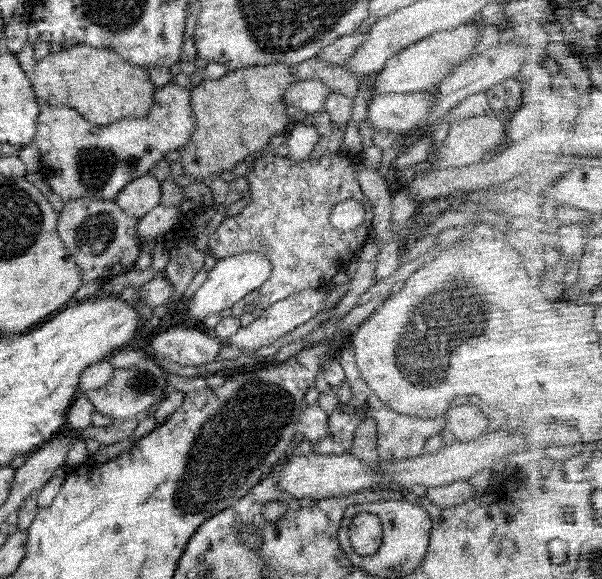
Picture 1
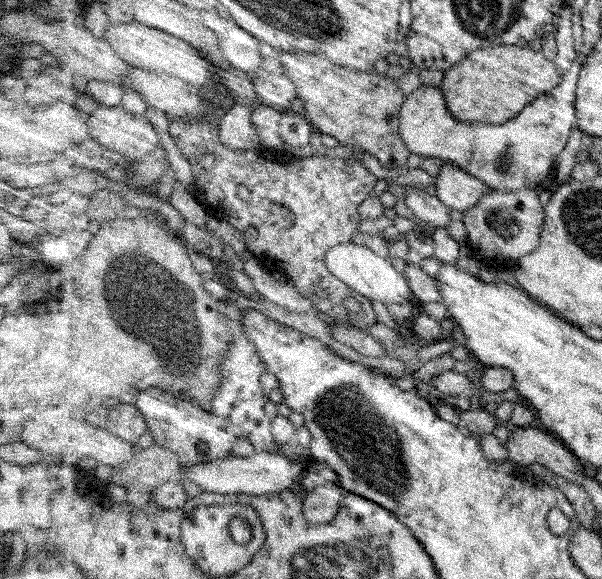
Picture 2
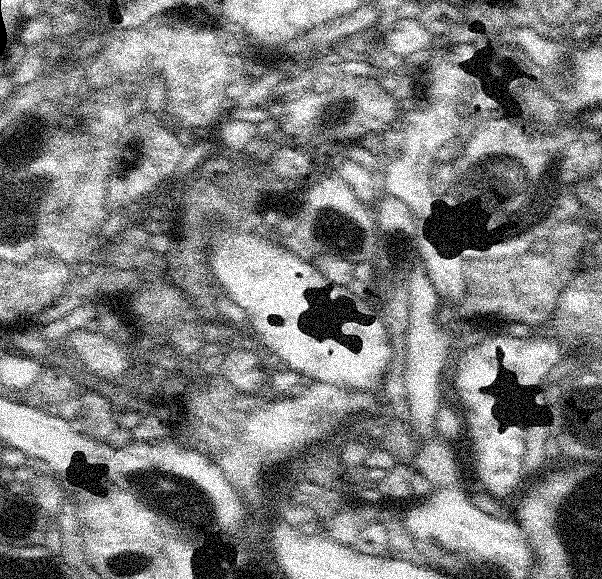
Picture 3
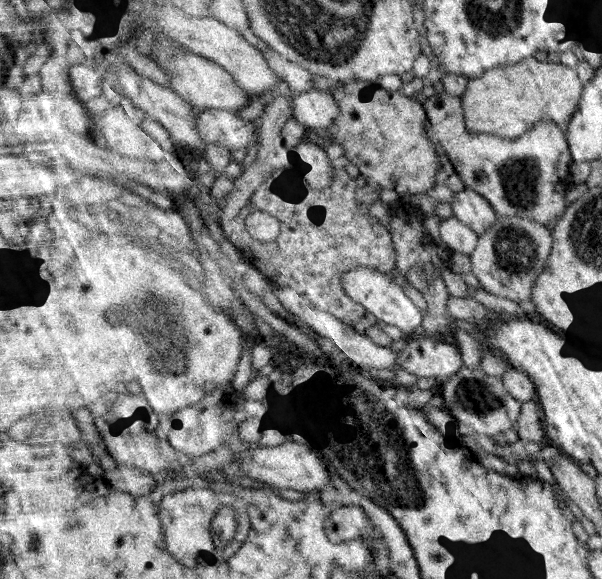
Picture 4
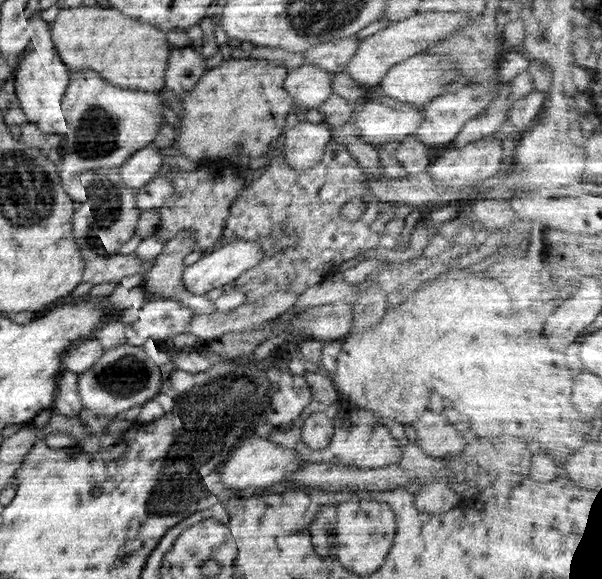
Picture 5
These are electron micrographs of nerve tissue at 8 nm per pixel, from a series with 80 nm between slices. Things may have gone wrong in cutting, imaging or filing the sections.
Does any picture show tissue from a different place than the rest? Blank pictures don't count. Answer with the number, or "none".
3

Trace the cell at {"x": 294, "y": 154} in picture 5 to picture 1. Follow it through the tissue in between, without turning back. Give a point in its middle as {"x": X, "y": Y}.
{"x": 303, "y": 138}

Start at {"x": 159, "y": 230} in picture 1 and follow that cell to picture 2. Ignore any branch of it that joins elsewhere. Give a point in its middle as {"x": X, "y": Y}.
{"x": 423, "y": 206}

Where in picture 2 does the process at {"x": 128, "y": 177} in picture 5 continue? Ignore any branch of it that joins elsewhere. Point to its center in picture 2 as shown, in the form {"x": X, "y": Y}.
{"x": 458, "y": 191}

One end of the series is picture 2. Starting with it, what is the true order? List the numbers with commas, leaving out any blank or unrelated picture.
2, 1, 4, 5

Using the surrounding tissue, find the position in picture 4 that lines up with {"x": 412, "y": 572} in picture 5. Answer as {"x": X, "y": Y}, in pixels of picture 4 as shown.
{"x": 135, "y": 556}

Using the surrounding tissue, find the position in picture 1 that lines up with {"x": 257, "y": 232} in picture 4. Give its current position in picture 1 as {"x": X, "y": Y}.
{"x": 353, "y": 221}

